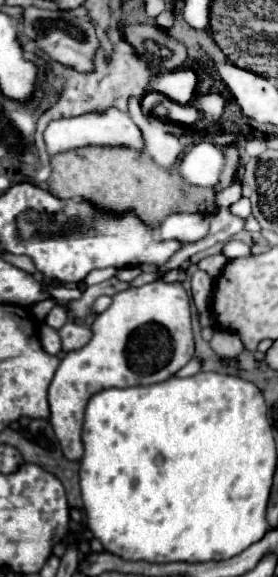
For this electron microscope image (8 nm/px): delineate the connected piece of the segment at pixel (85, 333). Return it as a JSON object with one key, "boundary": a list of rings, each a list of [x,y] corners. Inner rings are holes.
{"boundary":[[[69,320],[61,330],[59,330],[59,336],[61,336],[61,346],[65,352],[71,352],[71,350],[79,350],[83,348],[89,340],[91,340],[91,330],[85,326],[85,324],[75,324],[73,320]]]}

